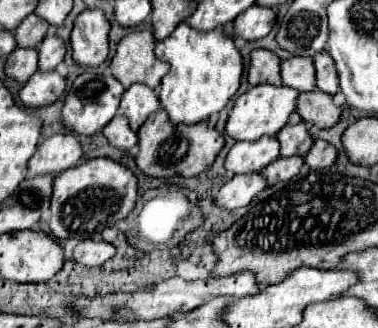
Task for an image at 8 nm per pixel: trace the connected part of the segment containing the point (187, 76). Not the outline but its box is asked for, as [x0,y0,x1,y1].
[154,22,244,124]

